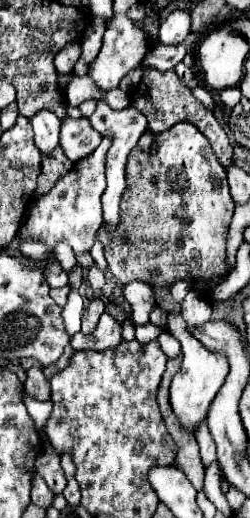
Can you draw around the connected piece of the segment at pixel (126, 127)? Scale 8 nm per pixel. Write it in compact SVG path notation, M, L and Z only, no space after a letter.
M95 100L97 108L93 112L91 126L99 132L99 134L111 134L111 146L107 150L107 158L105 158L105 176L107 176L107 188L103 192L103 222L109 226L109 230L115 228L115 224L119 222L119 200L121 194L125 190L125 162L129 152L133 150L133 146L137 144L137 140L141 138L141 134L147 128L147 118L143 118L143 114L139 114L139 110L135 108L125 108L125 110L113 110L105 100Z

